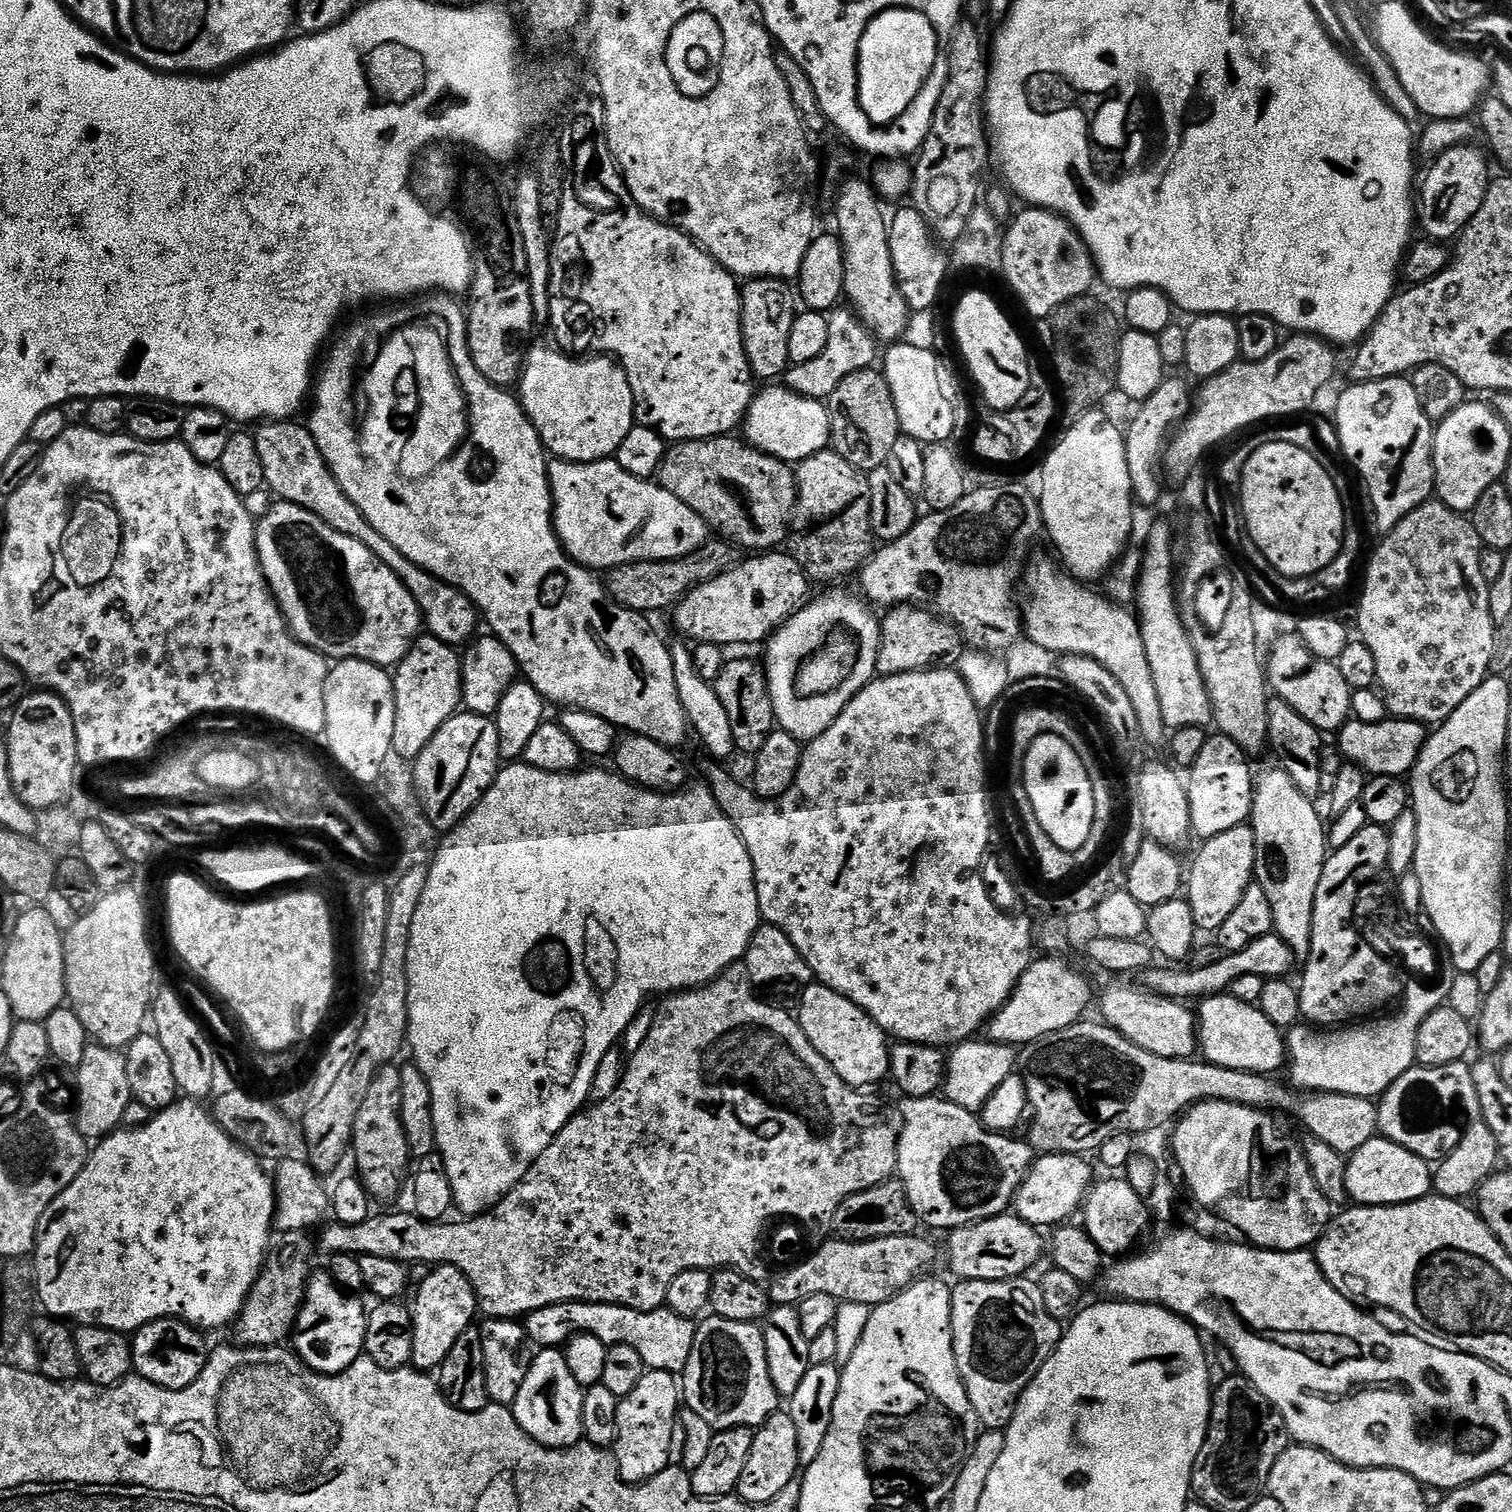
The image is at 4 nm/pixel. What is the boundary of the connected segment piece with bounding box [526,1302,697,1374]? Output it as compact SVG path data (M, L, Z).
M555 1304L546 1306L542 1310L534 1310L526 1318L528 1339L533 1345L540 1348L560 1348L567 1345L568 1341L577 1334L593 1336L606 1345L621 1344L622 1346L634 1346L638 1355L642 1358L645 1369L662 1370L673 1374L683 1373L686 1362L690 1362L690 1350L694 1346L697 1321L678 1318L678 1314L671 1312L667 1306L655 1308L652 1312L639 1312L633 1308L627 1308L621 1304Z

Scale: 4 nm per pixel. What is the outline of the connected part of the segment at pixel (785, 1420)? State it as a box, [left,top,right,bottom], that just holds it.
[735,1410,802,1504]

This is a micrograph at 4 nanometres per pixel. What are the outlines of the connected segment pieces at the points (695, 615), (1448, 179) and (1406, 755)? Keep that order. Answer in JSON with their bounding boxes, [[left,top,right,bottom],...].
[[674,551,810,645],[1418,143,1490,241],[1338,718,1425,777]]

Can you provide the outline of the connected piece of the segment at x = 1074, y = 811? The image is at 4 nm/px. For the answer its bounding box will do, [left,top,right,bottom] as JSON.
[1022,736,1094,853]

